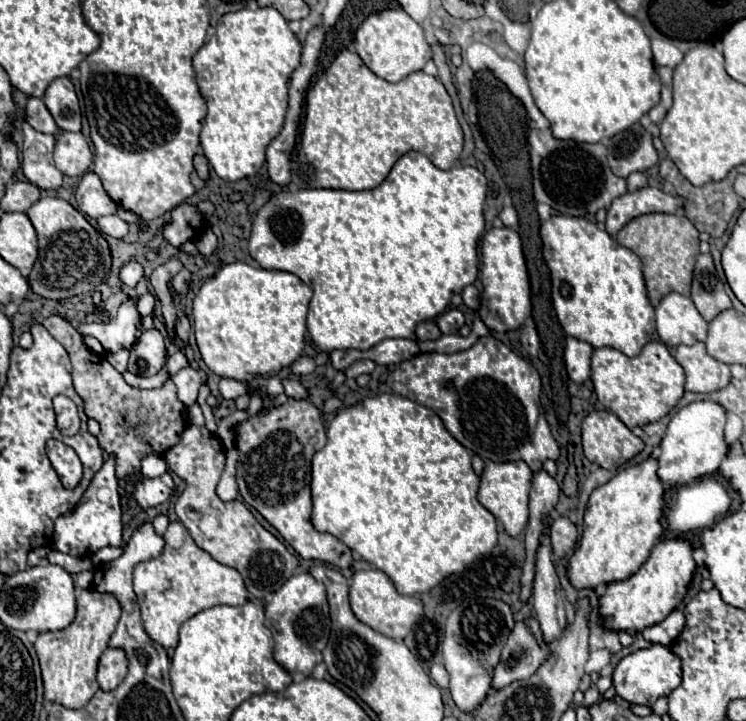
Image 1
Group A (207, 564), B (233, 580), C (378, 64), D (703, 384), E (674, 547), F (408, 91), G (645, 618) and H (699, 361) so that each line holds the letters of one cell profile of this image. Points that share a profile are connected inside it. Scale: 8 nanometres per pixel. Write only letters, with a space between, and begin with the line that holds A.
A B
C
D H
E G
F

